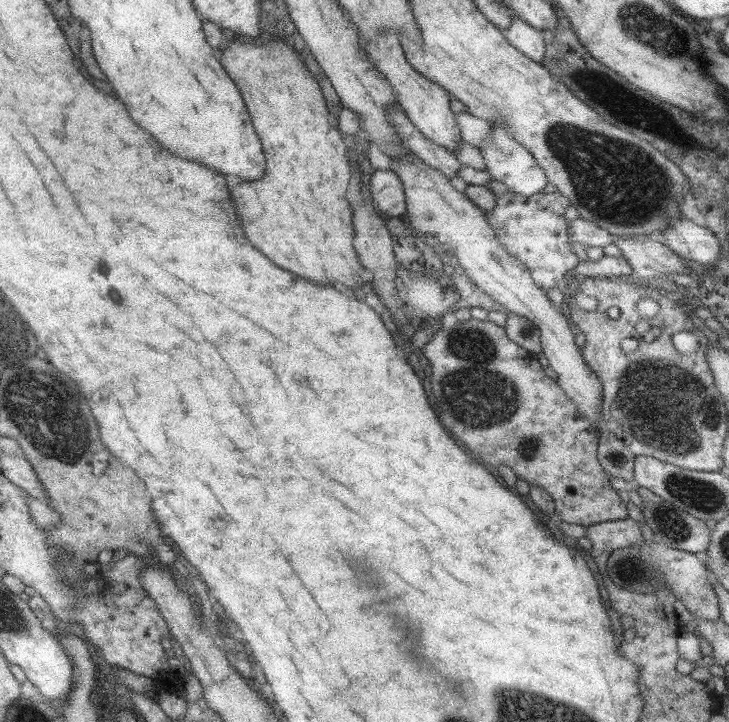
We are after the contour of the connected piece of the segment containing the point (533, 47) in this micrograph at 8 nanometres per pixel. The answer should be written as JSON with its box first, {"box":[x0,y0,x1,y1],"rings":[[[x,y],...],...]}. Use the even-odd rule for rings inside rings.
{"box":[502,18,545,64],"rings":[[[513,18],[509,28],[502,31],[505,40],[521,54],[540,64],[545,50],[540,31],[532,28],[519,18]]]}

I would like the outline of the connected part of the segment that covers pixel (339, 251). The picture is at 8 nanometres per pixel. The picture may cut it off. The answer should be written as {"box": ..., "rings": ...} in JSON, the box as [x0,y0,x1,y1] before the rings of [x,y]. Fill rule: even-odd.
{"box":[219,37,364,293],"rings":[[[271,37],[265,42],[255,42],[255,40],[251,42],[251,39],[247,38],[231,40],[225,48],[221,48],[219,62],[229,74],[229,78],[237,84],[243,96],[243,102],[251,116],[257,138],[261,140],[261,150],[265,156],[265,174],[259,180],[230,181],[230,184],[233,184],[230,199],[247,240],[261,254],[273,260],[275,266],[281,266],[283,270],[307,278],[309,282],[317,282],[317,284],[339,282],[348,289],[348,293],[359,288],[364,284],[359,280],[359,274],[364,268],[359,264],[352,245],[354,235],[352,215],[349,205],[345,202],[345,190],[349,184],[351,168],[340,130],[332,122],[319,84],[307,72],[297,52],[289,48],[279,37]]]}

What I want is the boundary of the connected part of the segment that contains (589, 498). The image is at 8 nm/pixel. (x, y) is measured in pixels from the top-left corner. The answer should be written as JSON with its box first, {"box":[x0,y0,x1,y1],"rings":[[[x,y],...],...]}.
{"box":[421,317,627,526],"rings":[[[469,317],[465,322],[457,322],[451,328],[434,330],[432,337],[421,347],[423,356],[429,361],[431,367],[431,394],[435,398],[435,406],[437,406],[437,418],[439,422],[459,440],[465,444],[465,448],[469,452],[473,452],[471,456],[479,456],[481,462],[491,464],[491,466],[509,466],[517,478],[524,480],[528,486],[537,487],[537,489],[545,490],[546,494],[553,500],[554,514],[563,522],[569,524],[577,524],[581,526],[589,526],[595,523],[605,521],[622,521],[627,519],[626,504],[617,495],[617,492],[609,485],[609,475],[601,468],[596,457],[596,450],[598,447],[598,433],[595,430],[595,424],[585,420],[573,405],[573,402],[565,396],[563,390],[557,386],[556,382],[551,378],[545,376],[544,364],[545,362],[539,357],[527,352],[518,344],[511,342],[506,337],[506,332],[501,326],[495,325],[488,321],[487,318],[483,320],[473,319]]]}

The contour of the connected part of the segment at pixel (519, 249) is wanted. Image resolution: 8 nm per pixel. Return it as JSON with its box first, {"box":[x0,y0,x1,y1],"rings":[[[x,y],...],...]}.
{"box":[484,189,578,291],"rings":[[[552,189],[525,197],[511,191],[496,195],[494,205],[484,211],[487,224],[506,253],[516,258],[527,269],[533,284],[541,289],[564,291],[563,276],[578,259],[567,244],[569,223],[563,217],[569,199]]]}

